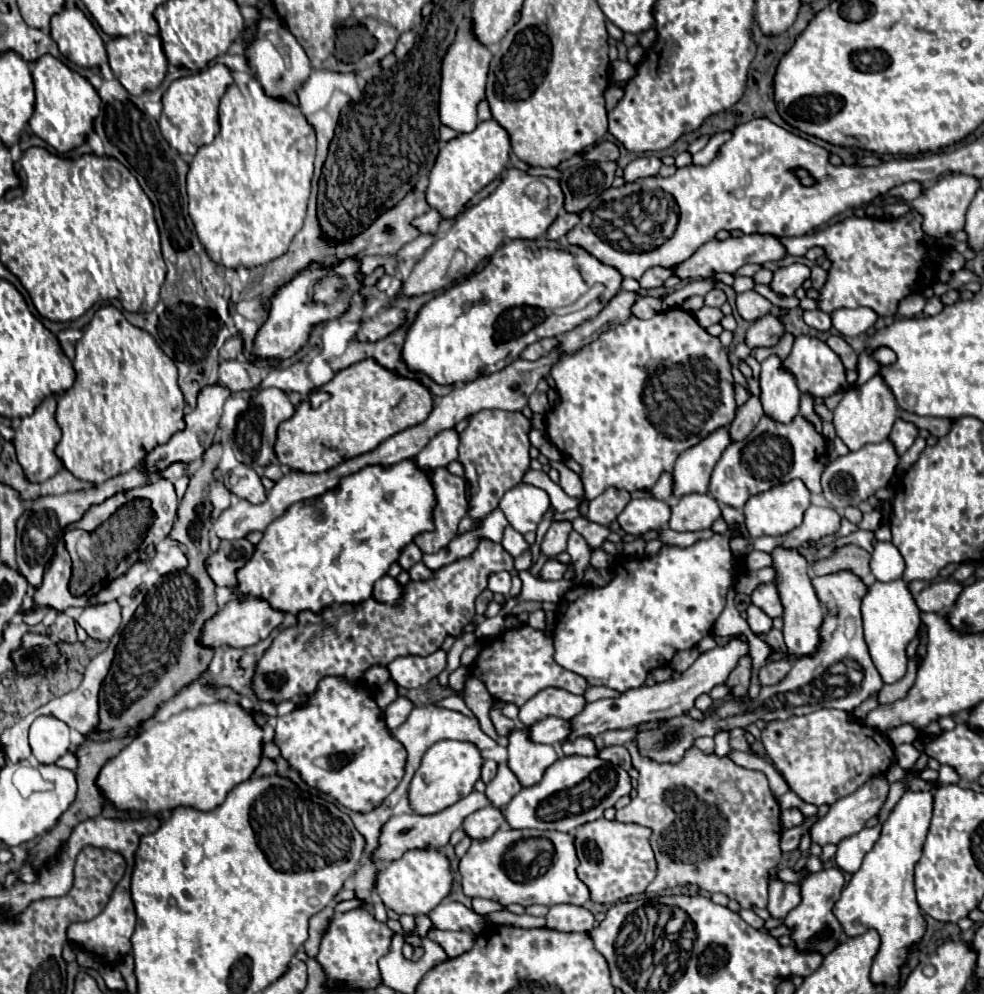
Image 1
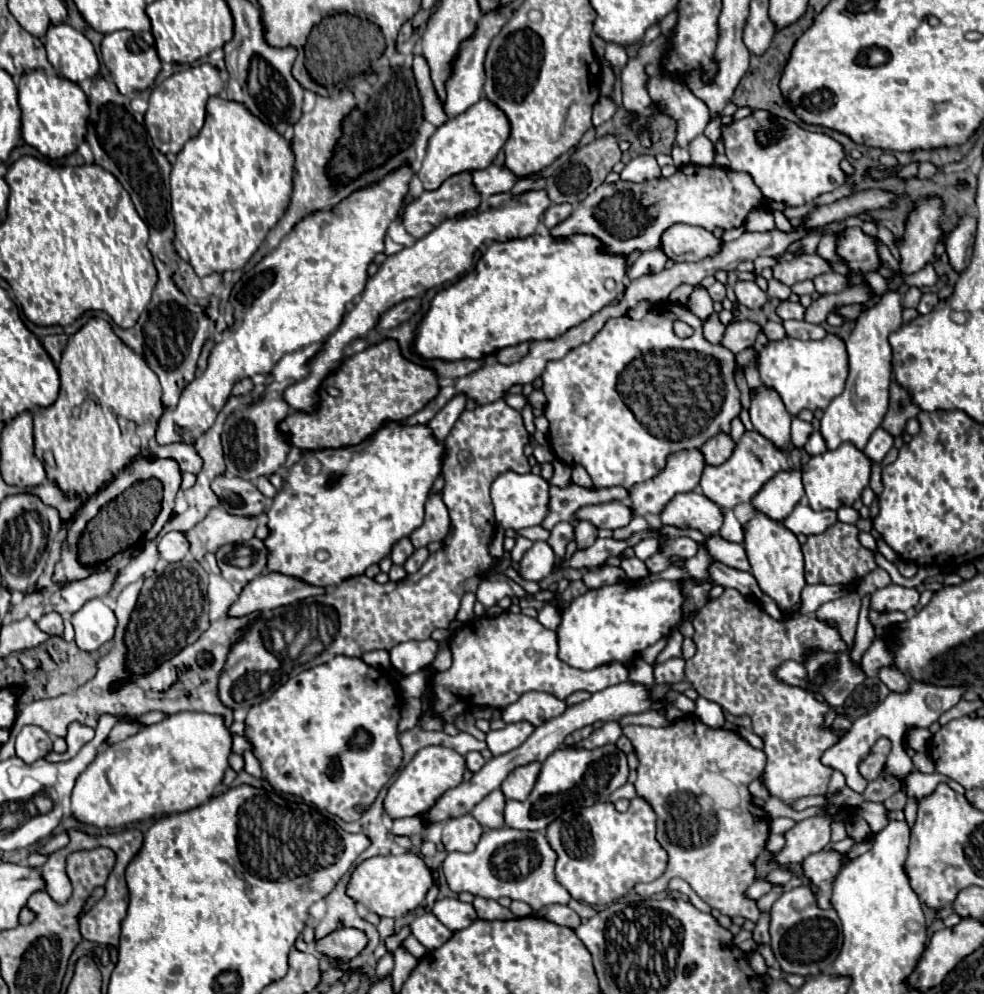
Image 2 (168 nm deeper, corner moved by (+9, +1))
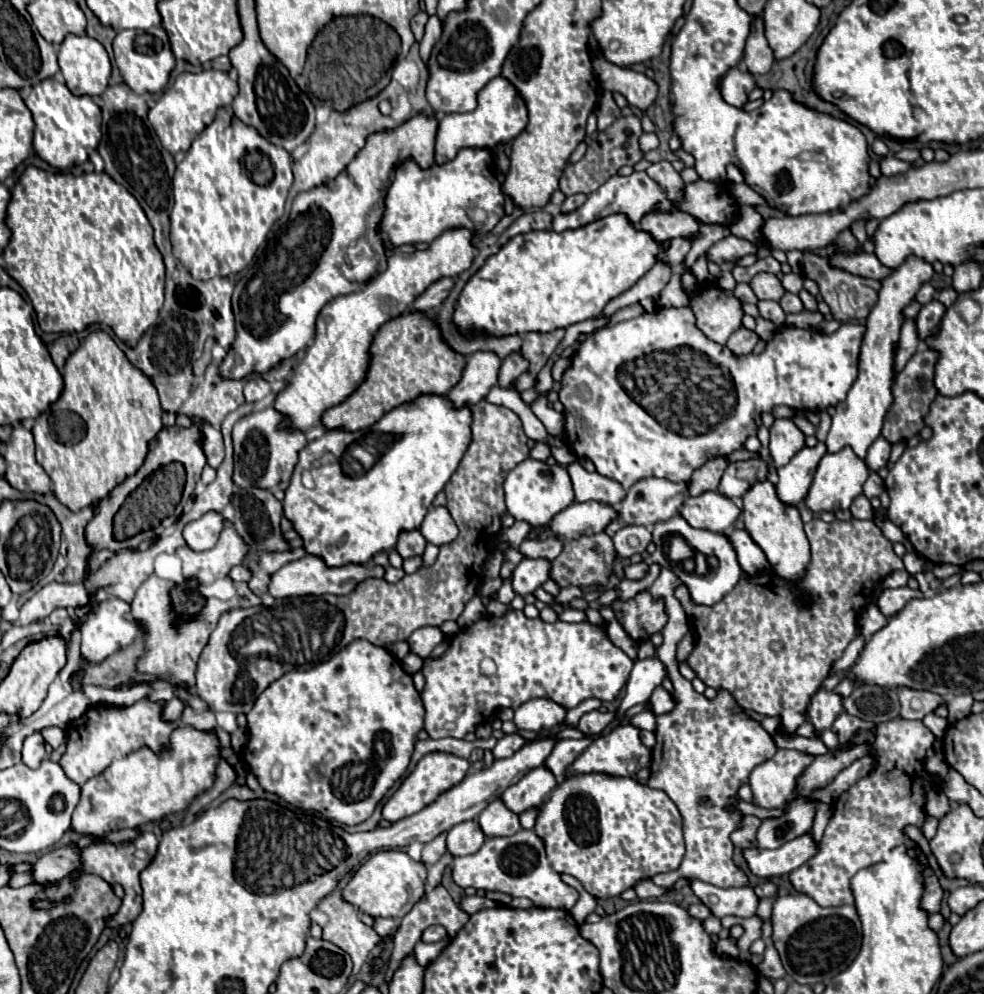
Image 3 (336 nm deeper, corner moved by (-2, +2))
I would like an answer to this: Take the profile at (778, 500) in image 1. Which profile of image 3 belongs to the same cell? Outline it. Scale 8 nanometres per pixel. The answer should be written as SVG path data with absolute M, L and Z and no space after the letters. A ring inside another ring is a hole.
M816 443L816 447L802 447L788 465L778 469L778 497L788 505L798 505L804 501L808 487L812 483L814 471L818 467L818 461L827 453L824 443Z

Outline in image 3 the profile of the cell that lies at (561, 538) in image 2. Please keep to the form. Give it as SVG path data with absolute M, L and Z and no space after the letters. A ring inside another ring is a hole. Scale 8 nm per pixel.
M546 537L546 539L534 539L534 541L522 541L518 551L526 559L556 559L562 551L562 541L556 537Z

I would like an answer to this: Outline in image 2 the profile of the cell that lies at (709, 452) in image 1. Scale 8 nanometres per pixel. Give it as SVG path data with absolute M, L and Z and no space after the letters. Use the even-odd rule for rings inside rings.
M691 448L689 452L675 452L673 456L669 456L669 464L661 470L661 474L657 474L653 480L647 480L645 484L635 484L629 490L631 496L631 506L633 512L643 516L643 514L661 514L661 510L665 508L665 504L681 492L691 492L695 490L695 486L701 480L701 472L705 468L705 456L701 456L701 450Z

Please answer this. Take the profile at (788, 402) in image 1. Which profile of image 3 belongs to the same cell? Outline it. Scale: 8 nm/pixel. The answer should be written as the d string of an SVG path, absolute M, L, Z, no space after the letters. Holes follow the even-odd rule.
M776 419L770 429L770 457L776 467L786 465L804 447L804 433L790 419Z

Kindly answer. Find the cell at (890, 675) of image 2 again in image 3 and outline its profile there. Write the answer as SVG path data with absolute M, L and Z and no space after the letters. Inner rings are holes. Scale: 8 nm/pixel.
M902 687L898 689L898 695L902 703L900 715L904 719L922 719L924 715L936 711L936 707L944 705L944 699L930 691L912 691L908 687Z

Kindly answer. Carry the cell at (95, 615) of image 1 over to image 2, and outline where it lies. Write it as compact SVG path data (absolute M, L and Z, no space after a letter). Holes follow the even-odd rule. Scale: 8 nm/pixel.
M101 598L87 602L71 618L75 628L75 642L81 650L97 650L101 644L109 642L115 632L115 614L103 604Z

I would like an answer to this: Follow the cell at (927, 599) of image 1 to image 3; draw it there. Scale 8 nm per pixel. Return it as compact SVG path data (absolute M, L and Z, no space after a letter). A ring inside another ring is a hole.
M898 587L898 589L886 589L880 599L878 599L878 609L882 615L886 617L892 617L896 615L910 599L916 599L916 597L922 597L920 591L916 589L910 589L910 587Z

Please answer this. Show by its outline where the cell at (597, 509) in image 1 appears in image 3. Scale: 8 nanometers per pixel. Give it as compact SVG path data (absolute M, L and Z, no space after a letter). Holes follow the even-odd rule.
M604 531L590 535L590 537L580 537L580 539L564 543L564 551L550 563L552 565L550 567L550 579L554 579L558 587L568 587L568 585L574 585L574 587L592 587L592 585L604 587L608 583L608 577L612 575L614 559L616 559L614 543Z

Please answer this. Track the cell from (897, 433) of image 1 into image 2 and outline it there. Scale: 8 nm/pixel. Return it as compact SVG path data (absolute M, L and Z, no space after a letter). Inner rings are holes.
M877 428L863 452L871 458L871 462L883 462L883 458L891 448L893 448L893 436L885 432L885 428Z

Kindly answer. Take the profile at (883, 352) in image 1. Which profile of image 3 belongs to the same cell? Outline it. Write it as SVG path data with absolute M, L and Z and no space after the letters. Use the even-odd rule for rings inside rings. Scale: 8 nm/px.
M908 257L888 279L882 281L882 289L878 293L878 303L870 311L866 319L866 335L860 351L858 379L854 381L848 397L836 405L836 413L832 417L832 427L828 431L826 449L828 453L838 453L844 447L852 447L856 457L864 459L868 447L874 439L880 437L884 415L892 405L892 379L894 379L894 351L900 337L900 327L904 323L902 309L914 299L916 291L922 283L926 283L934 275L932 265L924 263L918 257Z

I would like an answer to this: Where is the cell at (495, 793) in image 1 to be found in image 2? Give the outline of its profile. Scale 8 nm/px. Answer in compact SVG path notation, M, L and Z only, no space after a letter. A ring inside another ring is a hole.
M497 788L493 792L489 792L489 796L485 796L473 810L471 814L481 822L483 828L503 828L503 806L505 806L505 796L503 792Z

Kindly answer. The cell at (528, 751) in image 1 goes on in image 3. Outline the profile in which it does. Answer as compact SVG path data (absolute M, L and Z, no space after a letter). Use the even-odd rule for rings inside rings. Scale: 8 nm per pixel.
M536 767L528 771L520 781L510 785L502 795L502 803L516 815L542 805L548 799L548 793L556 787L556 777L546 767Z

